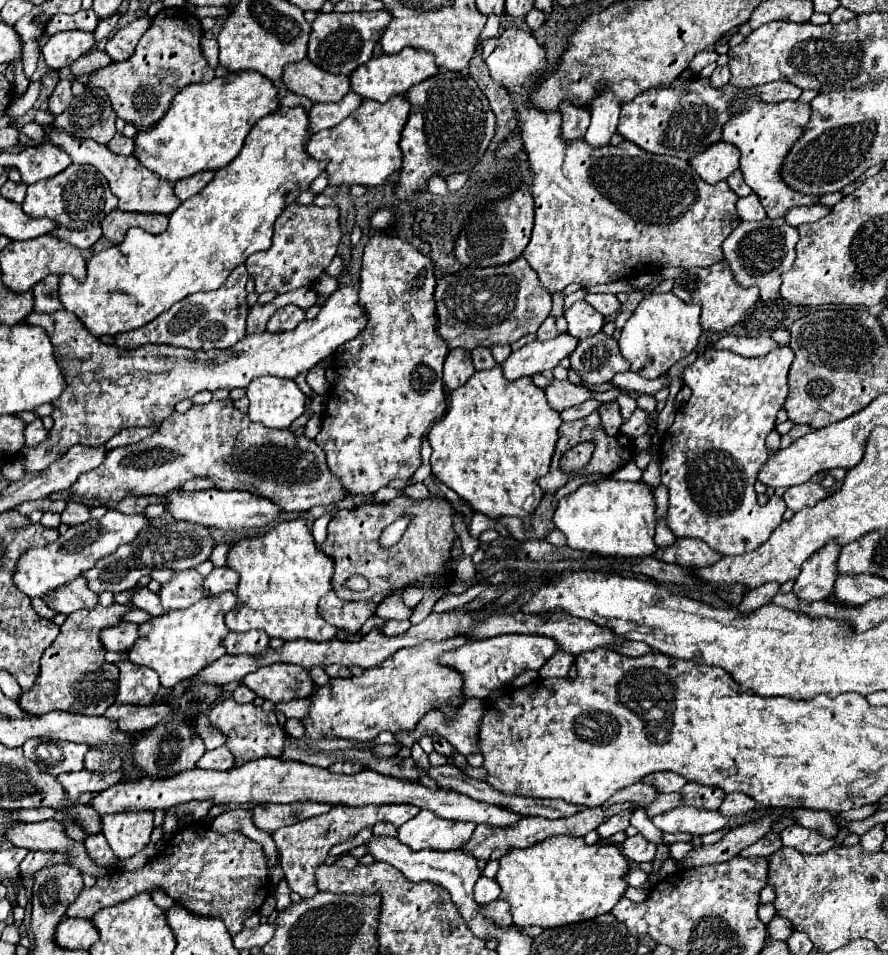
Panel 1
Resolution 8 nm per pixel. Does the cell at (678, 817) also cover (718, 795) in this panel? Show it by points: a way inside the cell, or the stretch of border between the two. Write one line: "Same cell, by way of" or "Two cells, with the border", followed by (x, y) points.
Two cells, with the border (652, 819), (656, 815), (662, 814), (663, 812), (668, 812), (669, 810), (673, 810), (673, 808), (683, 806), (719, 811)

